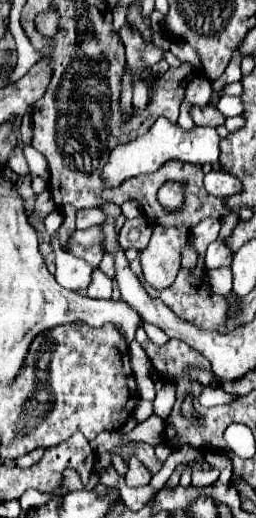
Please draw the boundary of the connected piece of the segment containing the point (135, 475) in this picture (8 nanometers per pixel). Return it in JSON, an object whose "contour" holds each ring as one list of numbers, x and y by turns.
{"contour":[[131,458,129,460,129,472,127,472,125,480,127,480,127,486,133,486,133,488,145,486,151,480,151,472,137,458]]}

